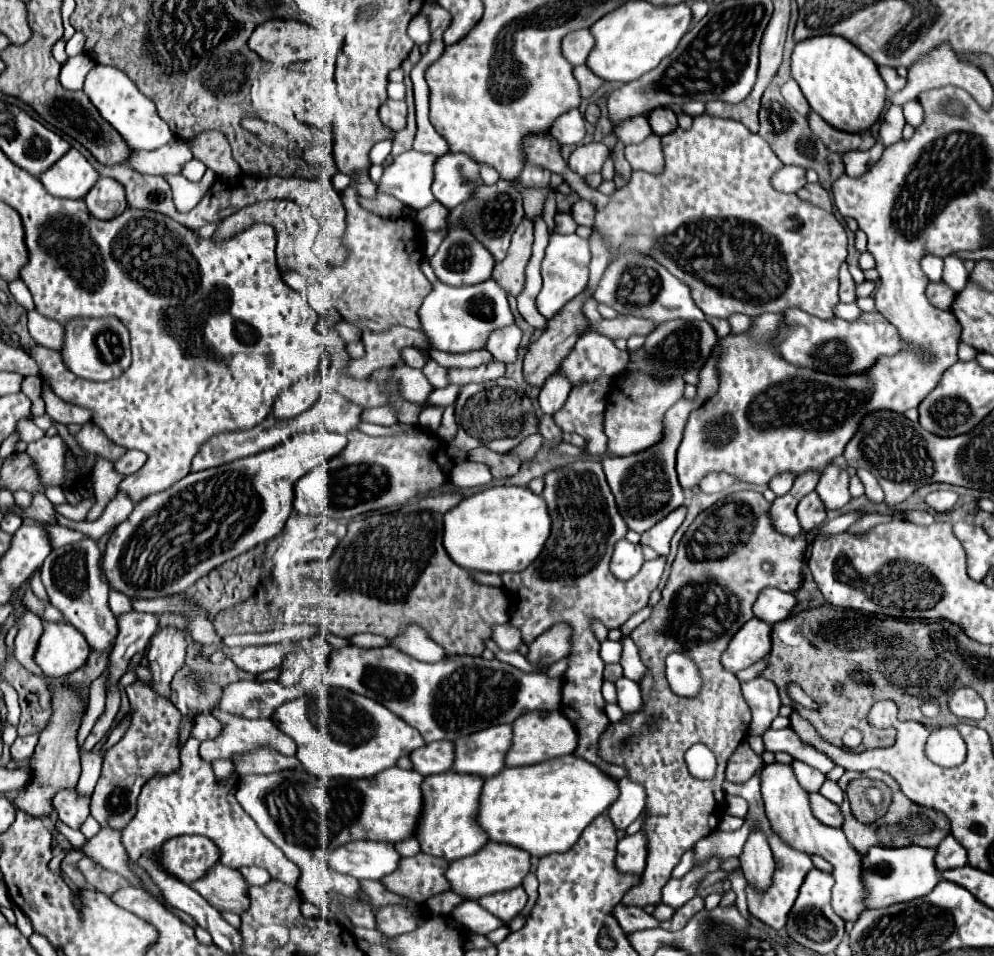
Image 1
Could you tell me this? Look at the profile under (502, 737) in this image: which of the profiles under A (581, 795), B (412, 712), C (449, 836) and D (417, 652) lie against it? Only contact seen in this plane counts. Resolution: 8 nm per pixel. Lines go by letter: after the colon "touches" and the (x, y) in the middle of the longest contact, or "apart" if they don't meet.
A: touches (495, 774)
B: touches (483, 728)
C: touches (468, 773)
D: apart

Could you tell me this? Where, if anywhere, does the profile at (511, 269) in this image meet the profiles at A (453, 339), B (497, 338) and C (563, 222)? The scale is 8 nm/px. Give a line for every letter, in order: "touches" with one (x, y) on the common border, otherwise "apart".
A: touches (499, 285)
B: apart
C: apart

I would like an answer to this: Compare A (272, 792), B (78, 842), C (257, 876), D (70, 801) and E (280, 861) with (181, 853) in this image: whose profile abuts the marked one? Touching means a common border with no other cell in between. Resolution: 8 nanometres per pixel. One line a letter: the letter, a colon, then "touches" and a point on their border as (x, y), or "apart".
A: apart
B: apart
C: apart
D: apart
E: touches (200, 835)

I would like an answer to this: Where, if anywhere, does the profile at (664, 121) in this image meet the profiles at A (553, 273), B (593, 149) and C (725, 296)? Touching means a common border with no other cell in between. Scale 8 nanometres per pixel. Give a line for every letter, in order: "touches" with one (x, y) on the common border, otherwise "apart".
A: apart
B: apart
C: touches (670, 132)

